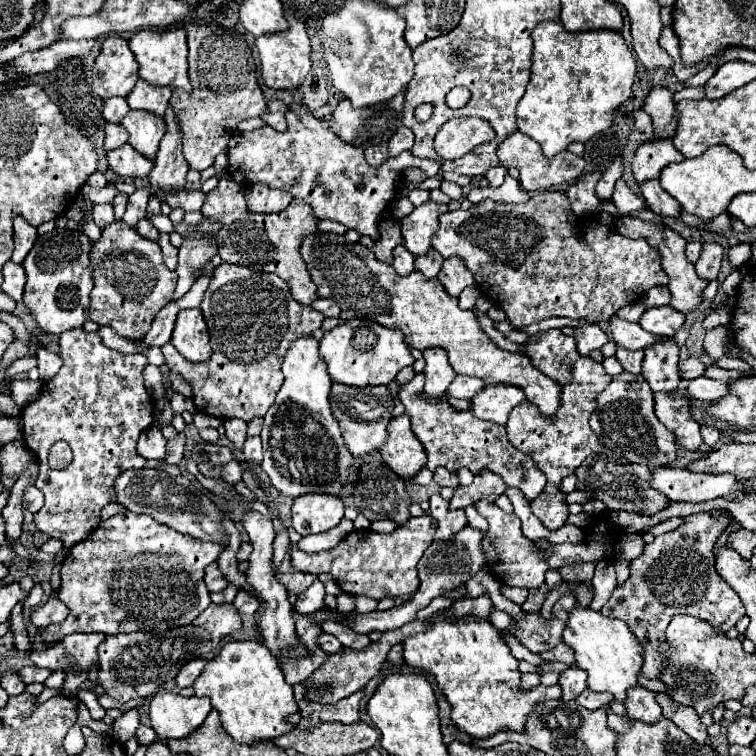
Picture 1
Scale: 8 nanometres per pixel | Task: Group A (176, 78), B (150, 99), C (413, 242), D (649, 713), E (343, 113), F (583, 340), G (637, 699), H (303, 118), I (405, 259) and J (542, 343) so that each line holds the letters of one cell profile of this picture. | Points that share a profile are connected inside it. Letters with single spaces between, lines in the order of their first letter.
A
B
C
D G
E
F
H
I
J

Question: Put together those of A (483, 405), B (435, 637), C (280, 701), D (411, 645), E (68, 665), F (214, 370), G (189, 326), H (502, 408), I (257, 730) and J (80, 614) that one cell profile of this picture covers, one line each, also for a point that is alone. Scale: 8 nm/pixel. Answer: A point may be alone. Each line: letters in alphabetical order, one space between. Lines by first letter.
A H
B D
C I
E
F
G
J

